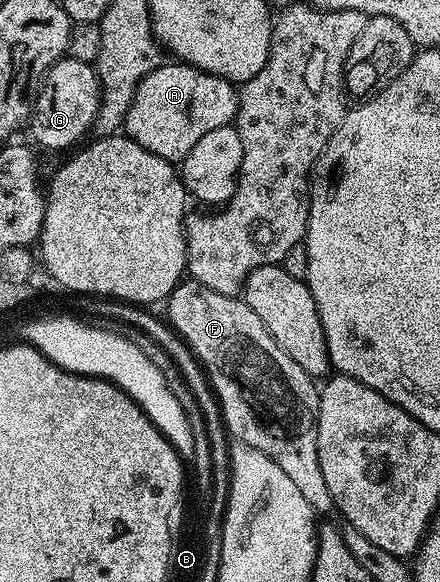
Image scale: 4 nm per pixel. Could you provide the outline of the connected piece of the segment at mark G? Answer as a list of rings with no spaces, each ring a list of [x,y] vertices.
[[[64,56],[50,66],[50,71],[42,80],[42,89],[38,91],[38,98],[34,101],[34,112],[30,116],[28,130],[34,133],[35,140],[44,149],[69,151],[83,141],[81,138],[85,134],[91,133],[94,117],[101,103],[102,89],[93,65]]]

